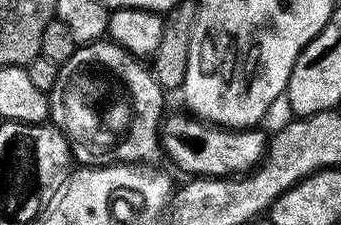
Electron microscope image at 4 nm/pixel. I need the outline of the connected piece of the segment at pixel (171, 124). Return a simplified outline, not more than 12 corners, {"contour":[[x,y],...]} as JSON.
{"contour":[[164,114],[164,154],[186,176],[245,176],[262,128],[228,130]]}

